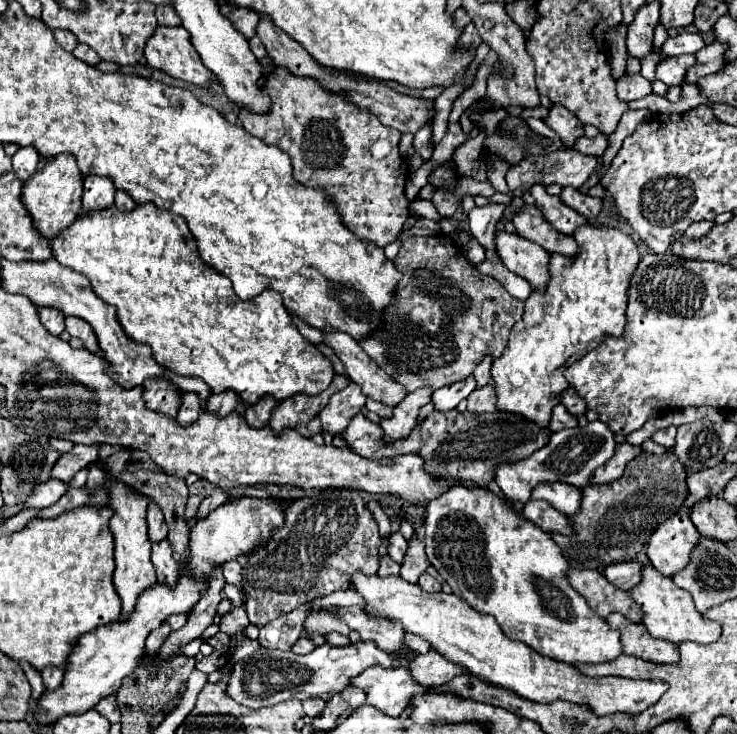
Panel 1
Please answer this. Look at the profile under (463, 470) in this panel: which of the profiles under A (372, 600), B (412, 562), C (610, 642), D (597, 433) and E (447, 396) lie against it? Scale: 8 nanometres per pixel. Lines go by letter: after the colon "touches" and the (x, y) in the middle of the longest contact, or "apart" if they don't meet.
A: apart
B: apart
C: touches (467, 485)
D: touches (523, 457)
E: touches (444, 411)

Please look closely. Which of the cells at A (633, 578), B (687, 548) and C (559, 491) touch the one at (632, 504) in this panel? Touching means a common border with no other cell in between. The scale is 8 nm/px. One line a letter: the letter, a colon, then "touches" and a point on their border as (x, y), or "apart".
A: touches (620, 562)
B: touches (660, 524)
C: touches (580, 504)

